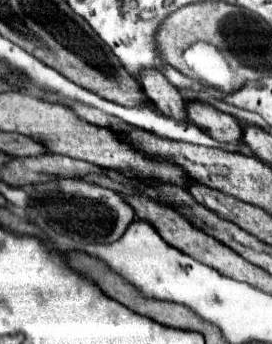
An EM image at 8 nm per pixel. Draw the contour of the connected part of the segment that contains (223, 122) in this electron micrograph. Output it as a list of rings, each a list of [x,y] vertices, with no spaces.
[[[198,99],[188,101],[186,103],[186,117],[198,129],[202,129],[204,133],[208,133],[210,137],[214,137],[218,141],[230,141],[230,143],[242,141],[242,129],[238,125],[238,121],[208,103],[202,103]]]

